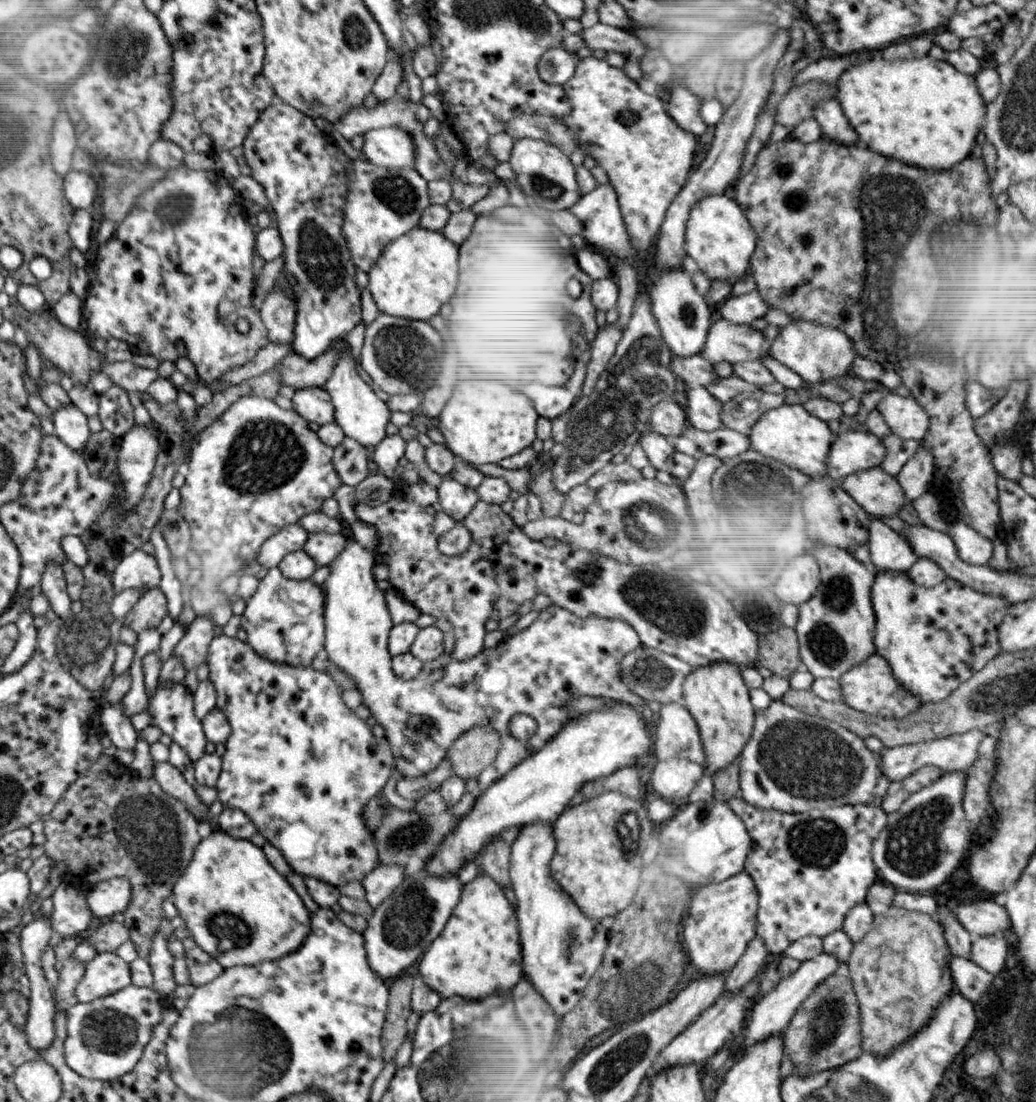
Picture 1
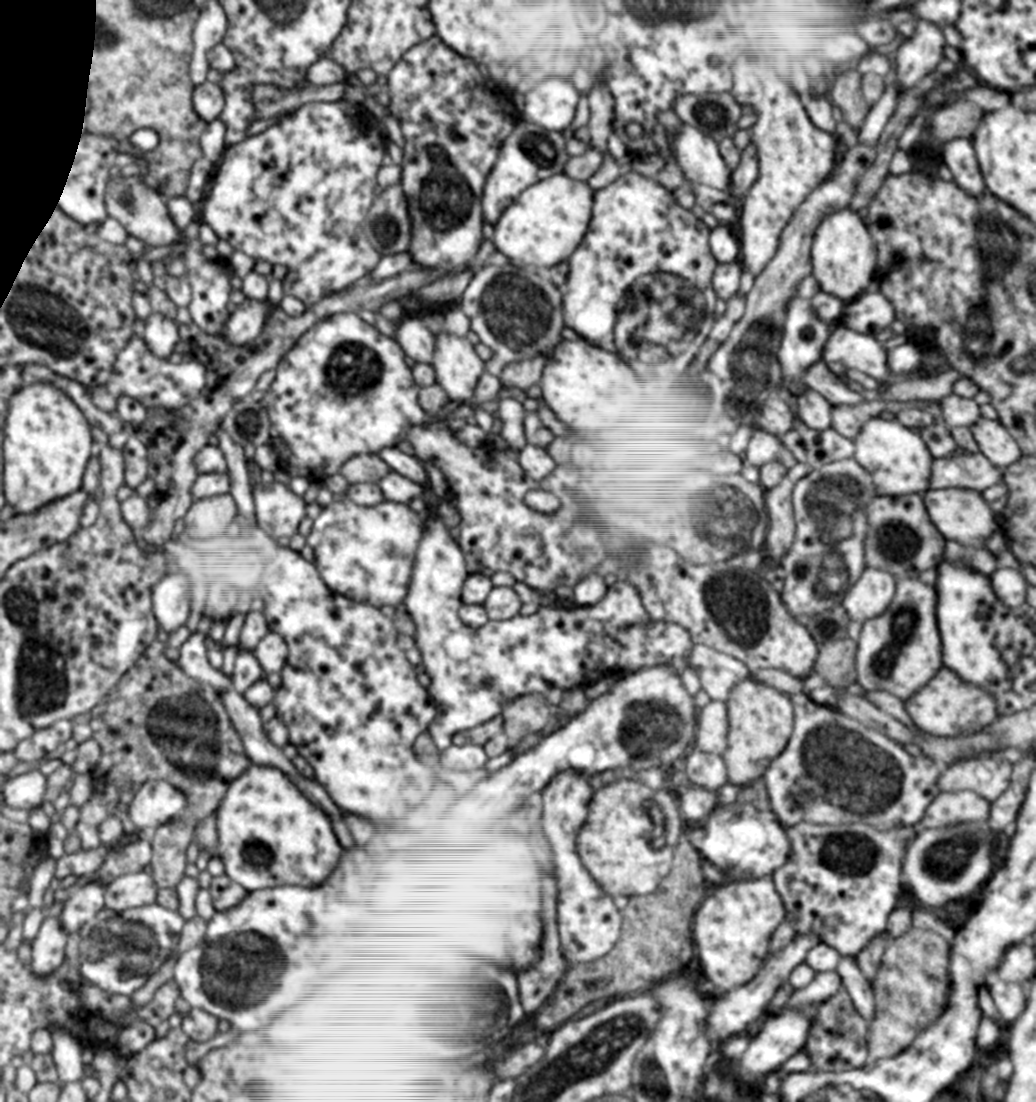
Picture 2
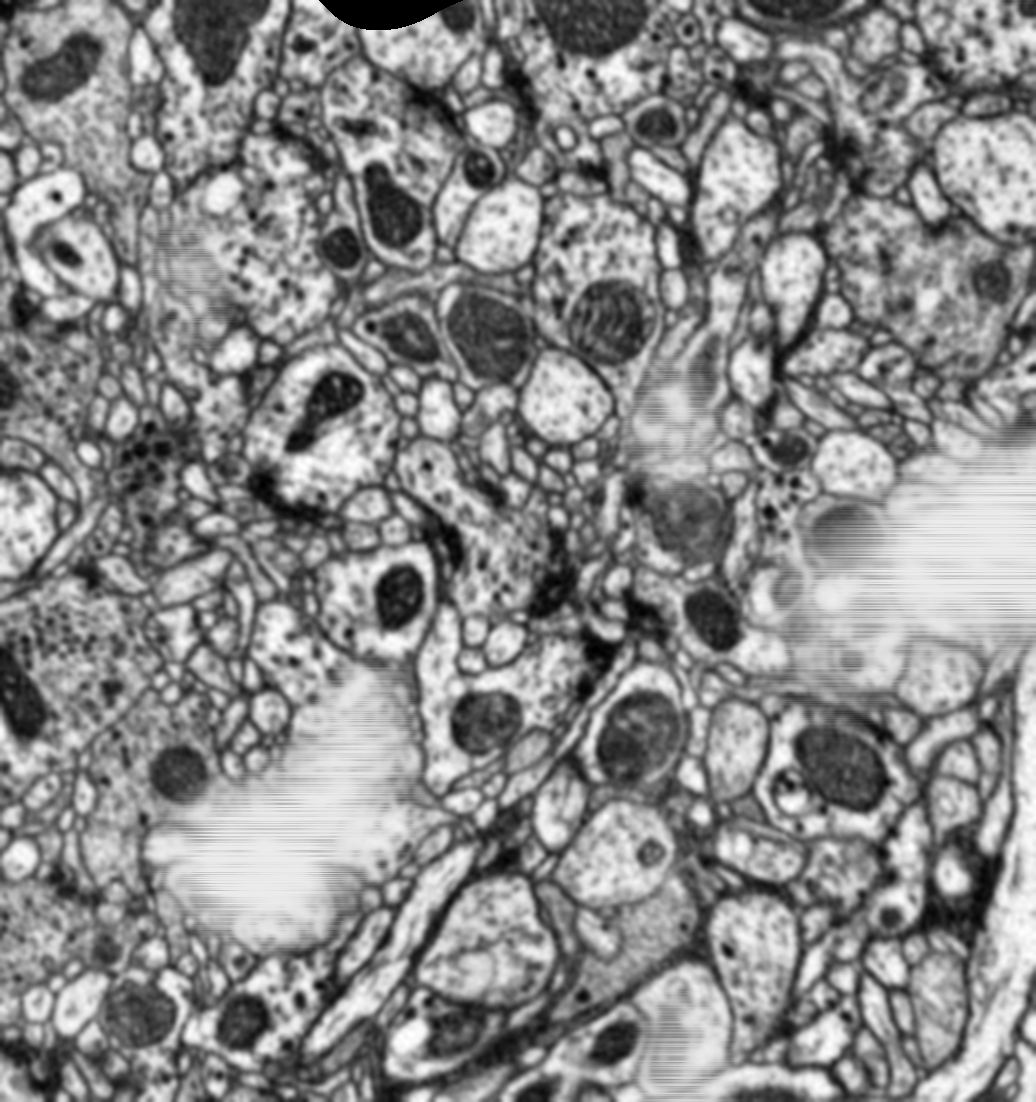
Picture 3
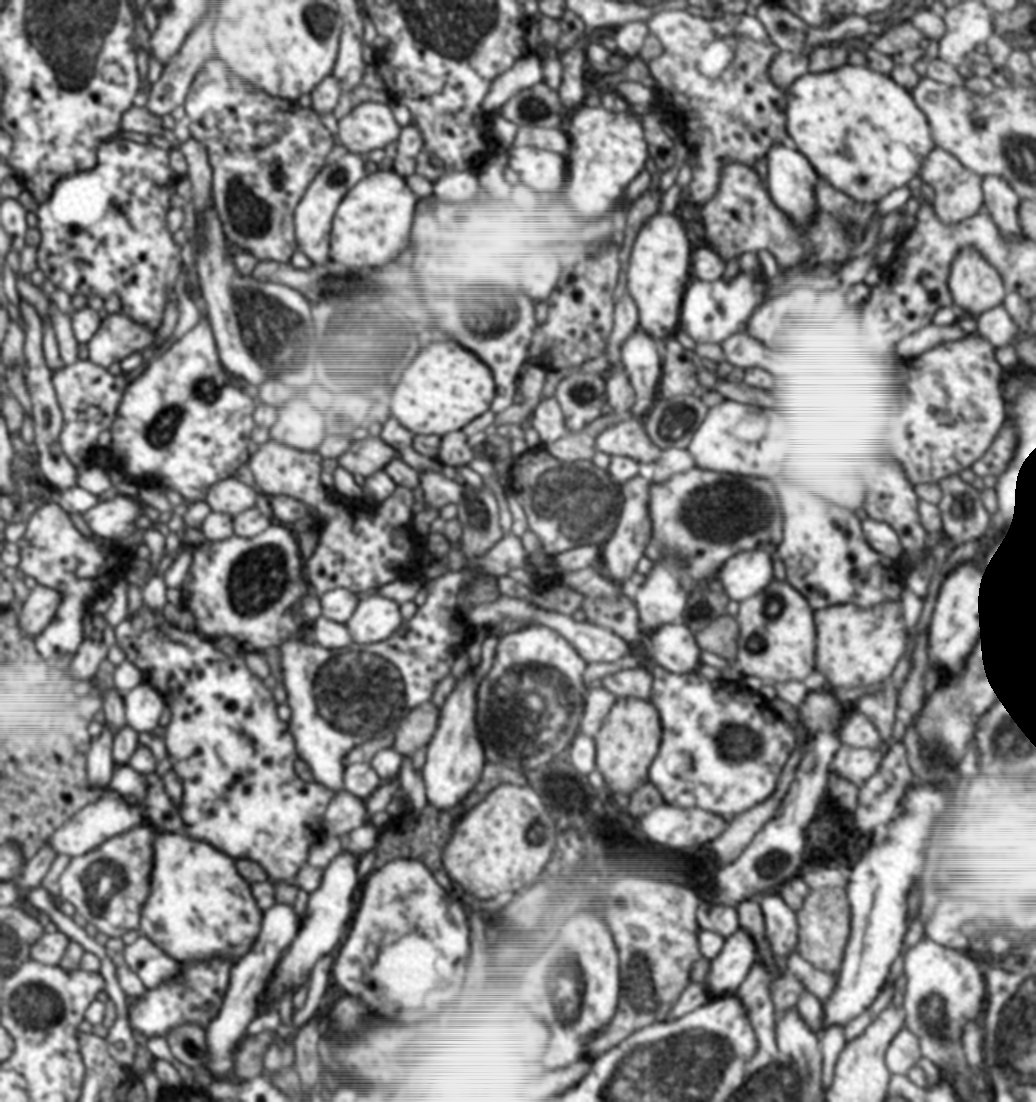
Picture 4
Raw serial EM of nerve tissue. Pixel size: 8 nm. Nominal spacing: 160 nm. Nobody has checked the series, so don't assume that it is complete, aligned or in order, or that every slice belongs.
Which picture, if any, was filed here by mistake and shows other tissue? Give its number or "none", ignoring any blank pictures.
none

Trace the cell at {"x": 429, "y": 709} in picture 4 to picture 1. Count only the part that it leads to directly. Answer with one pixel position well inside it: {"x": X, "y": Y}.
{"x": 476, "y": 750}

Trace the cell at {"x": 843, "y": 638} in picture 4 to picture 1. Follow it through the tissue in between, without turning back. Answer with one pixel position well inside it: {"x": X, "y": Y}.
{"x": 873, "y": 689}

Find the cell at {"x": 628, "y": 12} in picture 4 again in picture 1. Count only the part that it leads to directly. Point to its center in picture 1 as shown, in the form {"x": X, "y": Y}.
{"x": 614, "y": 40}

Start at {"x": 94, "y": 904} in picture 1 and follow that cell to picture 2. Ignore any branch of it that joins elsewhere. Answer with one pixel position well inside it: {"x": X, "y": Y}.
{"x": 159, "y": 801}

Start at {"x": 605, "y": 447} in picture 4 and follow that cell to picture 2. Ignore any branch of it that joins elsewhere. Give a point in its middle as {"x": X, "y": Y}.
{"x": 764, "y": 447}

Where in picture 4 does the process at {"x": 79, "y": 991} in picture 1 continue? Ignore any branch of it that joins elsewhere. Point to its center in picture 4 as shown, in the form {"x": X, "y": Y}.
{"x": 50, "y": 949}

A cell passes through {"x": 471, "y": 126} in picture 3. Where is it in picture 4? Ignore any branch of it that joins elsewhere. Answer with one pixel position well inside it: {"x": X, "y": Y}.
{"x": 371, "y": 126}

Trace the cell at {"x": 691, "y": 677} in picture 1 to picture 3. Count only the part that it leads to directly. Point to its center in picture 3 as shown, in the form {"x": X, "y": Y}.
{"x": 738, "y": 736}

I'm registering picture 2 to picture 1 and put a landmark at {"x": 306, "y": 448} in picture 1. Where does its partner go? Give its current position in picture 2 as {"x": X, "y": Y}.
{"x": 391, "y": 374}

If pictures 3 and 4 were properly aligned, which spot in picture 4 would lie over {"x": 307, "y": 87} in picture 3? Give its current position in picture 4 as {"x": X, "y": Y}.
{"x": 164, "y": 93}

